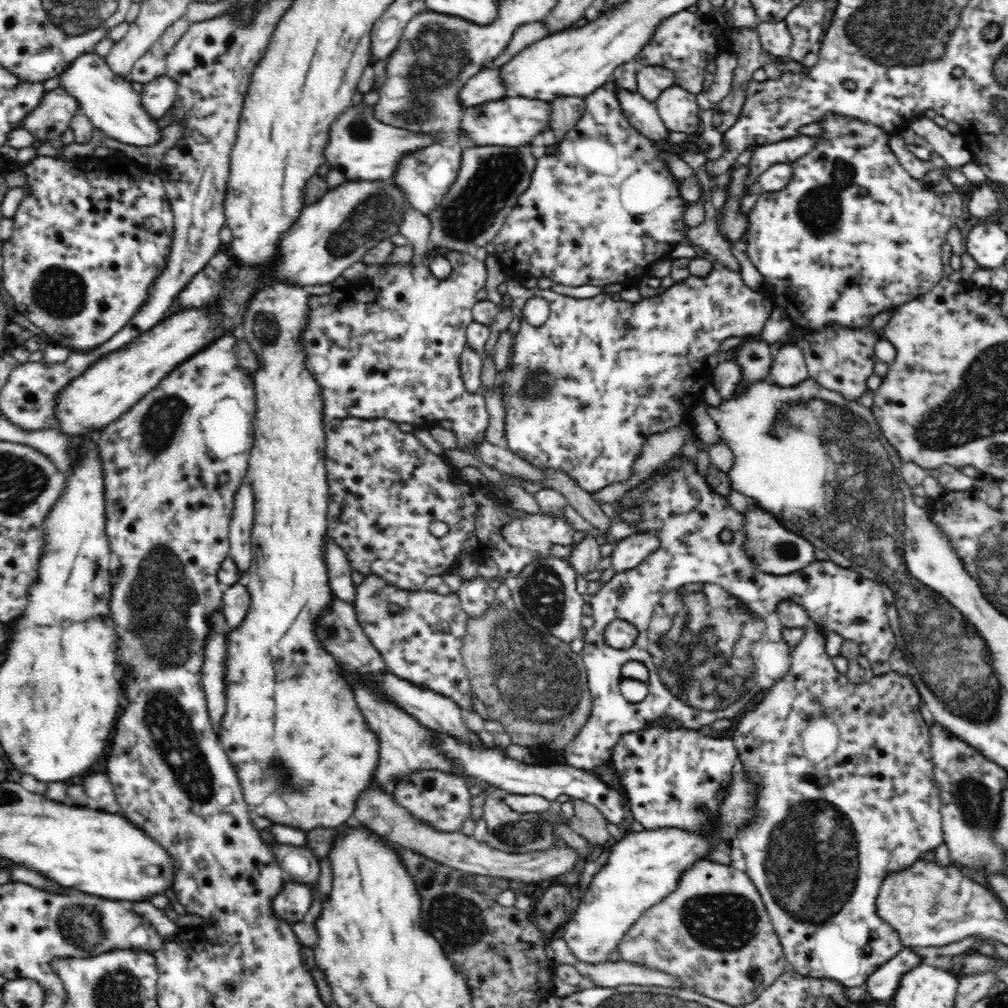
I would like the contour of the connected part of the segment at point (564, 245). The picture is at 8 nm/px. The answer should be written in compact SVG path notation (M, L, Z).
M614 80L605 82L600 88L597 88L591 95L585 97L586 110L580 117L580 120L574 125L572 130L569 130L559 142L559 146L554 153L554 158L550 159L546 155L537 160L534 172L532 172L531 180L528 188L518 196L516 206L508 214L506 224L502 227L498 234L493 238L495 253L501 269L508 275L530 274L535 279L548 278L556 284L568 286L570 288L590 285L597 287L605 287L606 285L620 283L625 284L626 278L638 278L648 275L648 271L652 264L656 261L664 259L668 256L670 250L678 246L678 244L687 244L686 233L688 227L682 223L682 215L689 204L679 197L679 186L671 170L668 170L667 160L668 153L678 153L682 157L684 148L690 151L704 151L702 141L697 138L689 137L683 148L674 145L668 140L663 140L660 143L653 143L649 138L646 138L633 124L630 124L628 117L622 112L620 101L616 97L616 82Z

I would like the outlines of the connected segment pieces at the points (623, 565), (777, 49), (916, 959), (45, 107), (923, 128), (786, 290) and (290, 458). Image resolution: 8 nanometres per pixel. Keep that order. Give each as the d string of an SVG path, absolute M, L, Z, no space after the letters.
M635 532L630 537L618 541L611 554L614 572L636 568L648 555L660 547L660 539L655 532Z
M768 20L757 25L759 39L764 51L772 57L788 58L792 46L792 35L786 22L781 20Z
M904 947L888 962L880 965L865 982L866 990L876 1001L892 999L904 972L916 968L924 960L911 947Z
M58 86L43 96L40 104L27 114L20 127L31 132L35 140L58 144L60 135L78 112L79 102Z
M928 117L911 118L909 128L926 142L926 148L944 158L948 167L961 167L972 161L972 155L966 148L963 134L952 134Z
M824 115L820 120L822 133L815 137L815 147L791 163L792 178L789 183L779 191L760 191L755 205L747 214L748 232L746 232L746 252L752 264L764 277L764 284L774 286L773 297L770 299L776 307L784 308L790 316L793 325L800 325L808 331L817 331L830 324L846 326L852 330L870 327L872 319L884 310L894 310L902 304L915 300L943 280L942 265L942 244L946 241L948 230L956 225L958 218L966 216L966 209L962 207L962 197L957 190L952 194L936 194L931 189L924 188L923 179L913 179L908 172L898 163L896 155L890 149L888 140L890 133L884 129L870 123L862 123L858 119L853 119L840 115Z
M269 277L263 279L257 294L249 301L248 308L243 315L243 324L239 333L246 338L252 352L258 355L260 368L254 372L256 390L256 414L253 420L254 442L249 456L246 479L252 487L254 495L254 526L252 526L252 560L247 574L239 581L250 591L250 604L248 614L243 623L236 629L227 633L228 646L225 660L226 681L226 712L224 713L218 737L228 758L232 760L239 783L242 785L244 801L248 804L251 814L263 816L271 820L273 824L284 824L292 828L299 828L305 833L312 828L333 828L339 830L348 819L354 815L360 792L374 782L375 771L377 771L380 759L380 746L376 733L366 723L366 717L362 715L358 703L352 694L352 686L346 682L342 675L343 667L328 650L322 647L322 643L316 639L316 620L322 614L324 608L328 608L334 596L333 590L328 584L328 567L324 562L324 542L327 540L327 512L328 512L328 479L325 460L325 421L323 414L324 399L321 396L320 385L314 380L309 370L305 367L306 356L303 342L301 341L306 328L308 328L309 303L311 295L304 288L296 287L294 284L286 285L282 280L274 280Z

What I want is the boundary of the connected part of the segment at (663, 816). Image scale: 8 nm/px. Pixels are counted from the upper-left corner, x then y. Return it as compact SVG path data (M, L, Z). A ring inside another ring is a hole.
M650 727L622 736L614 746L608 763L612 763L612 768L620 779L620 786L634 815L633 819L644 829L683 828L688 832L710 836L720 822L721 801L725 800L732 783L733 772L738 763L737 756L730 736L708 738L696 730Z

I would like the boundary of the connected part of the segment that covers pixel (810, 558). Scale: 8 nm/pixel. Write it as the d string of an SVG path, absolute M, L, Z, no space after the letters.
M753 500L749 501L748 509L743 515L745 533L748 535L746 542L744 542L743 551L748 558L755 561L758 570L776 576L796 574L817 560L814 556L815 547L809 541L780 524L774 515L766 509L762 509L760 505L756 505Z

